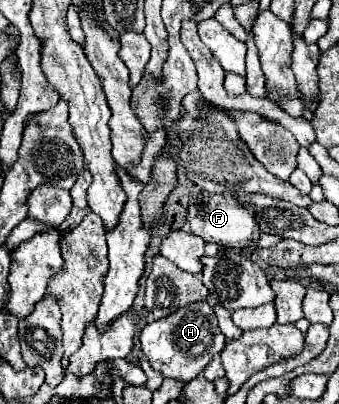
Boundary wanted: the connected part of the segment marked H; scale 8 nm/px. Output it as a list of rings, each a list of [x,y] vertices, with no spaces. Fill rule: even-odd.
[[[197,300],[187,308],[179,308],[171,316],[155,320],[141,330],[141,350],[153,370],[161,372],[165,378],[177,378],[185,382],[193,380],[223,348],[225,336],[219,332],[213,306],[207,300]]]

